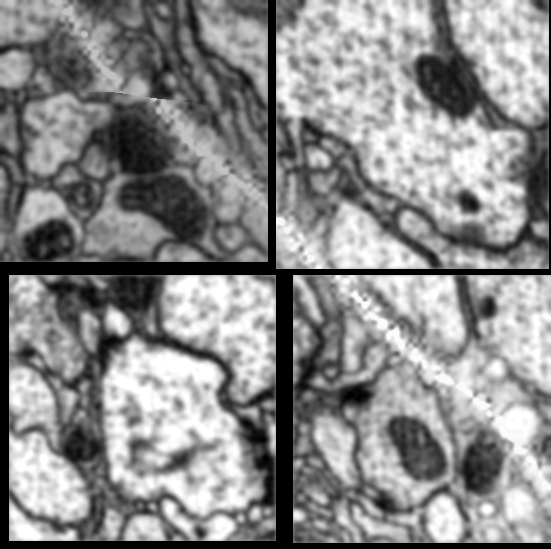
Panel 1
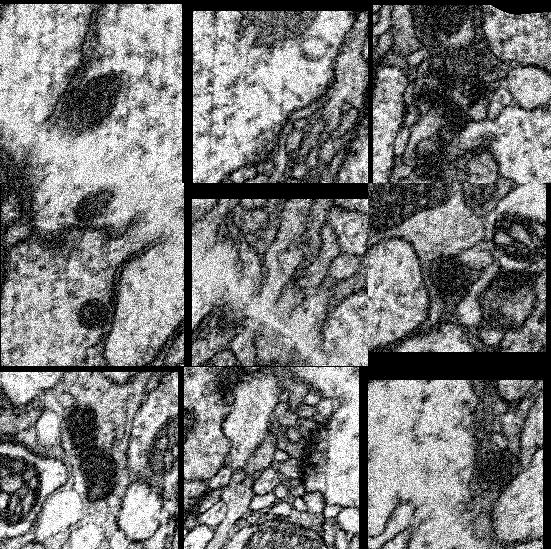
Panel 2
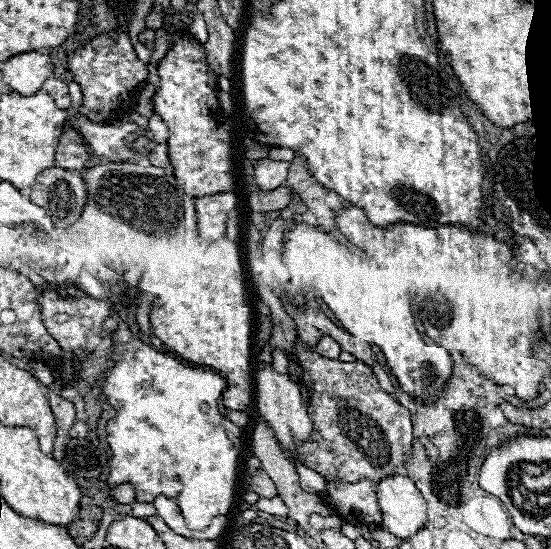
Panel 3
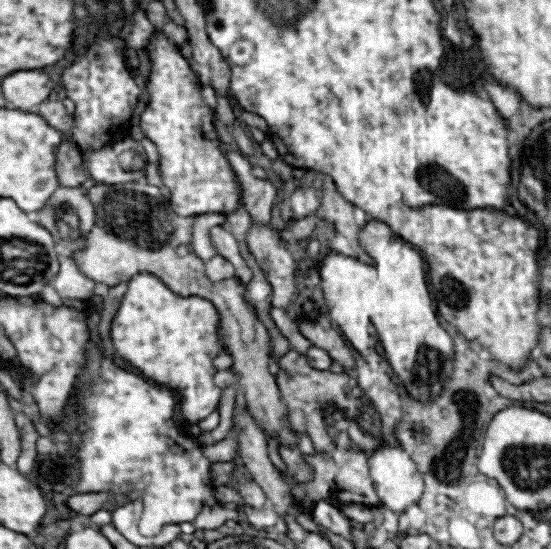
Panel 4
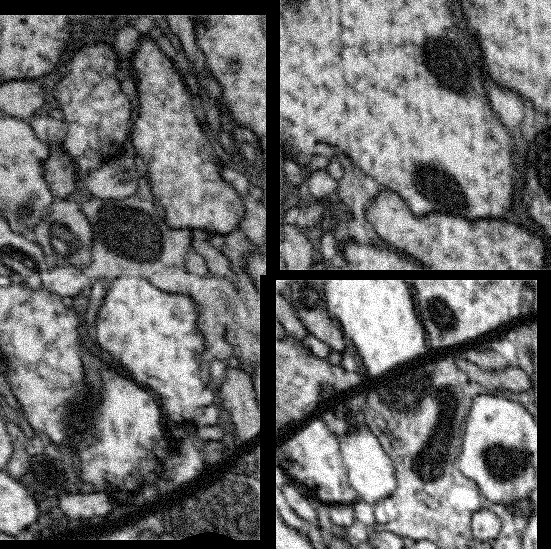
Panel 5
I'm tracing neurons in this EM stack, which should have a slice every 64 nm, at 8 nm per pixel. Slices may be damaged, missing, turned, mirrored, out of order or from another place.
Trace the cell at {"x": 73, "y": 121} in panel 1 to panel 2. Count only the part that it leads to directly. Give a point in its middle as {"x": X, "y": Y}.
{"x": 525, "y": 144}

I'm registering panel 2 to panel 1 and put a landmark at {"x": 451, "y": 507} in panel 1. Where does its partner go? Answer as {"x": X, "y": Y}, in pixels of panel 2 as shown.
{"x": 129, "y": 506}

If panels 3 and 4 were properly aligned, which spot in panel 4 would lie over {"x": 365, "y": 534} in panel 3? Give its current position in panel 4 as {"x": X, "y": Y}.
{"x": 363, "y": 514}

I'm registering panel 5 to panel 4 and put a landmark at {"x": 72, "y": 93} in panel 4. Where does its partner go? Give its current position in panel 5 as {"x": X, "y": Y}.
{"x": 65, "y": 107}

